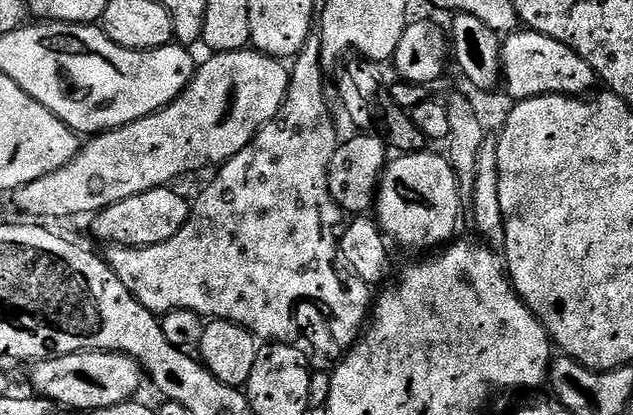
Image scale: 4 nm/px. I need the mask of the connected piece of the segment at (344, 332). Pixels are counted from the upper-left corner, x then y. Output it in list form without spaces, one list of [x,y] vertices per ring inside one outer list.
[[[313,30],[309,34],[305,46],[301,46],[301,50],[293,57],[293,63],[290,65],[289,71],[290,80],[288,82],[287,97],[280,106],[279,114],[264,125],[240,153],[225,161],[216,171],[219,173],[212,178],[211,185],[199,197],[194,197],[191,213],[185,222],[185,226],[181,226],[181,230],[177,230],[177,234],[173,234],[173,238],[169,238],[169,242],[161,242],[161,246],[151,246],[149,248],[112,247],[108,251],[111,253],[105,256],[105,260],[110,271],[114,272],[116,278],[130,290],[132,298],[141,306],[145,306],[145,310],[156,314],[193,312],[196,316],[206,318],[211,322],[238,324],[246,332],[250,332],[256,341],[272,340],[270,342],[272,345],[294,348],[296,352],[306,357],[312,369],[327,367],[327,369],[330,369],[355,347],[365,325],[368,323],[369,313],[373,308],[373,300],[372,297],[367,296],[351,296],[350,290],[343,285],[343,280],[339,277],[335,219],[341,214],[341,208],[331,196],[331,169],[336,163],[335,151],[339,148],[339,132],[331,122],[330,114],[327,113],[327,94],[323,90],[325,65],[318,31]]]

